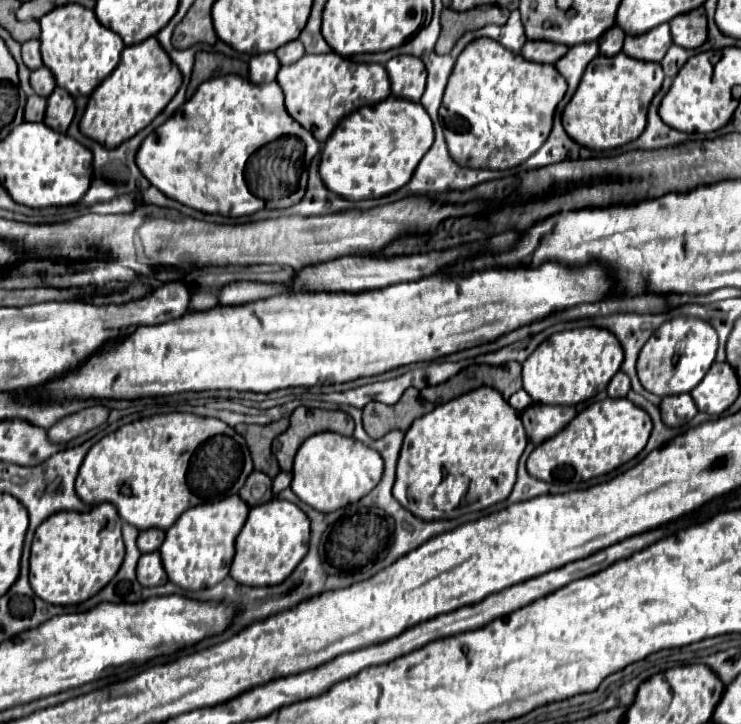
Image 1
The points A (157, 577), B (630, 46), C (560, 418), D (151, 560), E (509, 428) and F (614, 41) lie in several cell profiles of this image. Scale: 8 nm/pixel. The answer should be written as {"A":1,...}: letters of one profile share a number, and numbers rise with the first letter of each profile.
{"A":1,"B":2,"C":3,"D":1,"E":4,"F":5}

